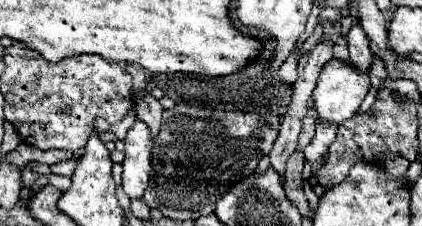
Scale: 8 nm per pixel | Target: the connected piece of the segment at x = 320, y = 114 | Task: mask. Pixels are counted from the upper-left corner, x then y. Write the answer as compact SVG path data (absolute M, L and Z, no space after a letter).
M331 59L317 81L317 87L313 91L313 103L315 103L315 111L317 111L317 121L319 123L337 123L341 125L343 121L351 119L359 105L363 103L367 91L369 91L371 83L369 83L369 75L367 73L359 73L353 65L345 63L345 61L337 61Z

